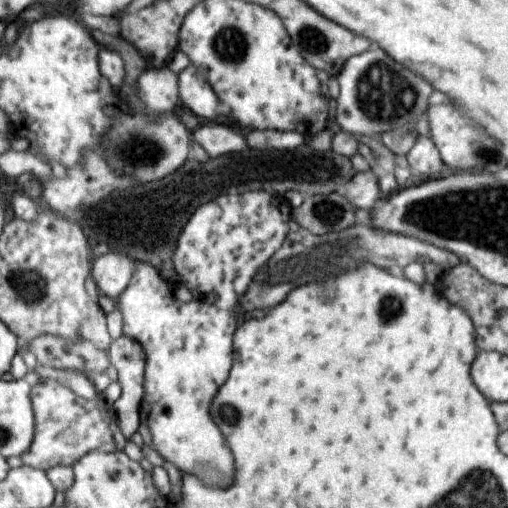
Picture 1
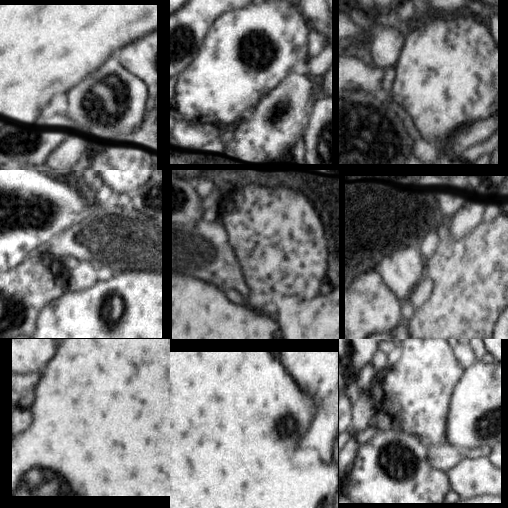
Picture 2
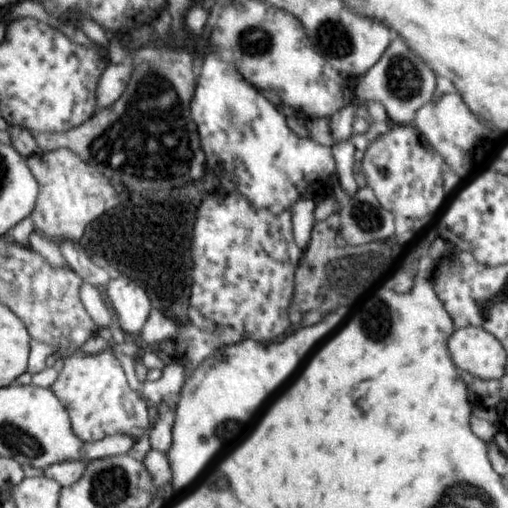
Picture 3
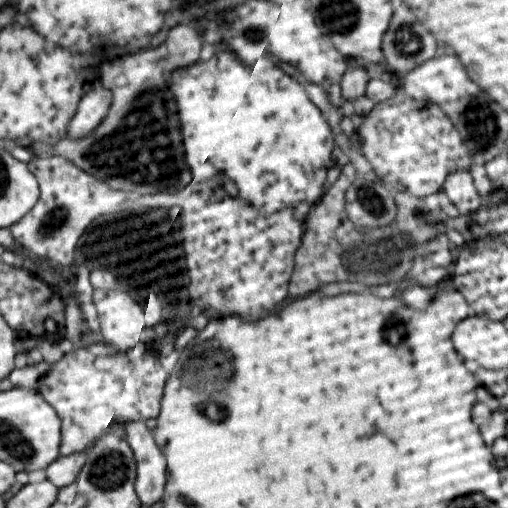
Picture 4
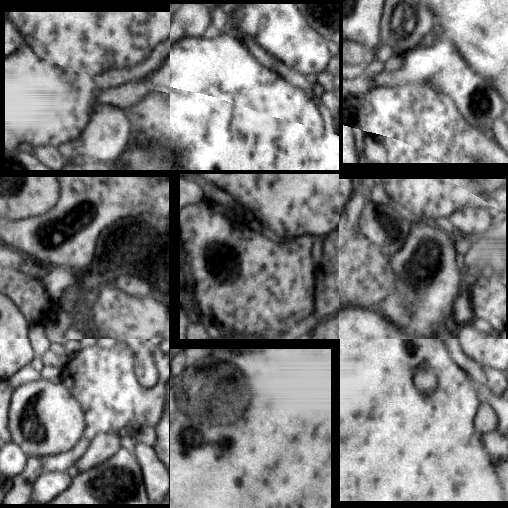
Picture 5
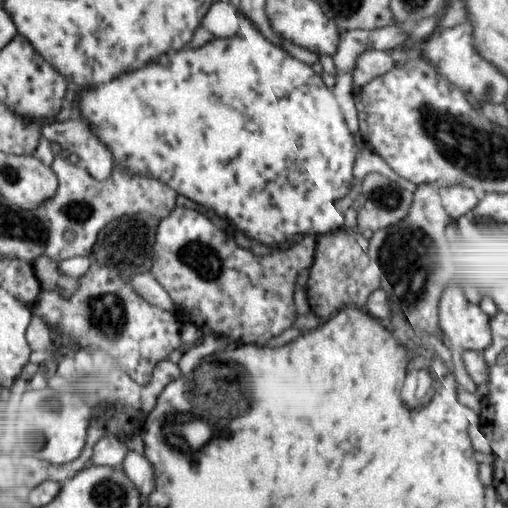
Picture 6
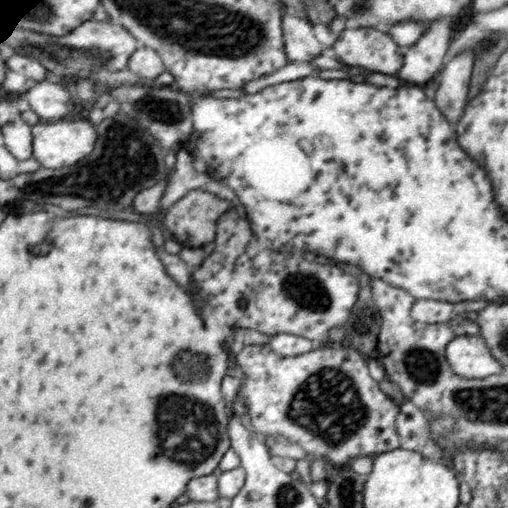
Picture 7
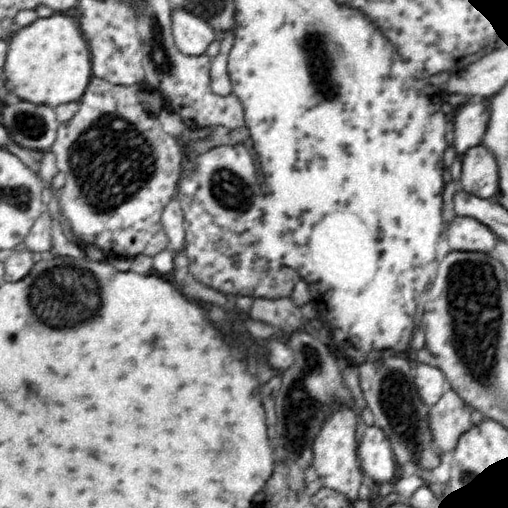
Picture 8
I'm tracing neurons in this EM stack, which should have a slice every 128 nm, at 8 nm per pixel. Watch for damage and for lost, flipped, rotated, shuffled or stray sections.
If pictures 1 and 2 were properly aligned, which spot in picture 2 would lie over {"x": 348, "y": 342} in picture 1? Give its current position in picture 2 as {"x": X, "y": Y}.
{"x": 153, "y": 329}

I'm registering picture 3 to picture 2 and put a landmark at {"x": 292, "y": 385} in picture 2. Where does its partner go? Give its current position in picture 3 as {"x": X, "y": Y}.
{"x": 230, "y": 395}

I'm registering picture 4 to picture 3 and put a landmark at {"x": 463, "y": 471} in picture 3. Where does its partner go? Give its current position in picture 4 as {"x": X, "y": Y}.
{"x": 477, "y": 470}

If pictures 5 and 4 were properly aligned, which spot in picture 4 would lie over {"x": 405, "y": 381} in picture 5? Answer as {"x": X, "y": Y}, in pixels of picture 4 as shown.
{"x": 397, "y": 374}

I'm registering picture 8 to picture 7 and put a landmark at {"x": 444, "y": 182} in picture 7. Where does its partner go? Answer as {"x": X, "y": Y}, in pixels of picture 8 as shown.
{"x": 353, "y": 75}

